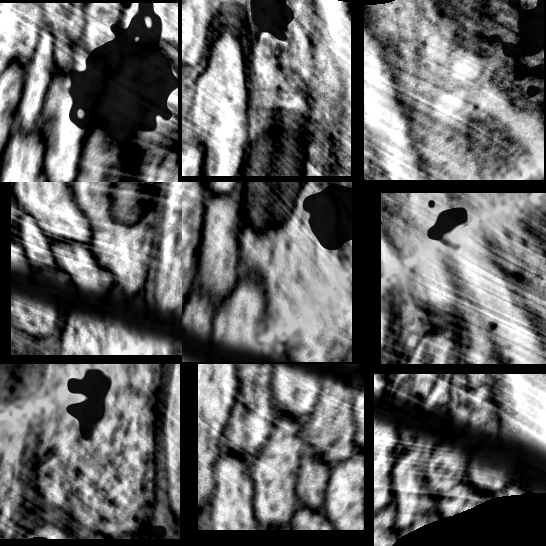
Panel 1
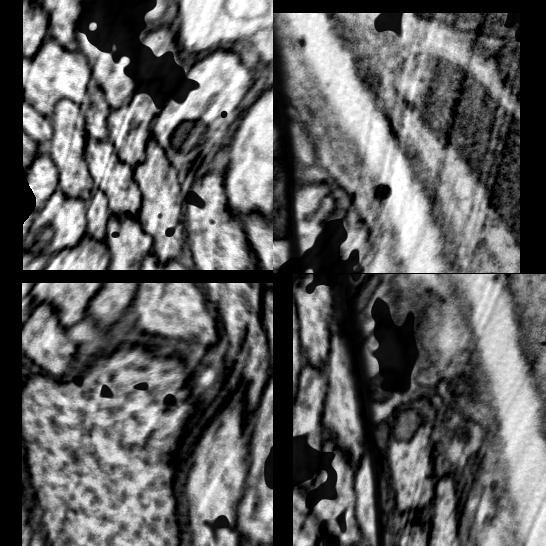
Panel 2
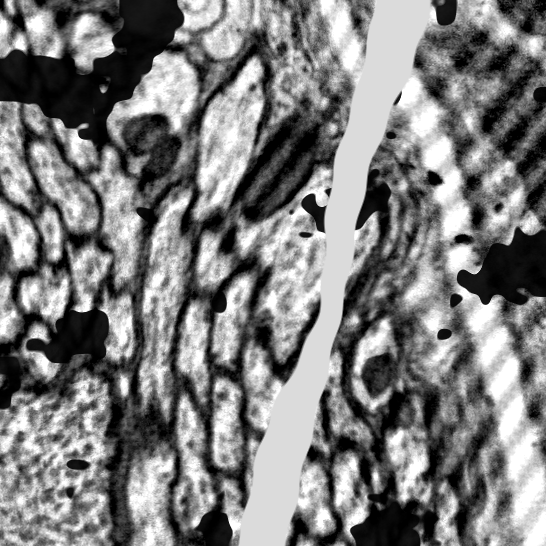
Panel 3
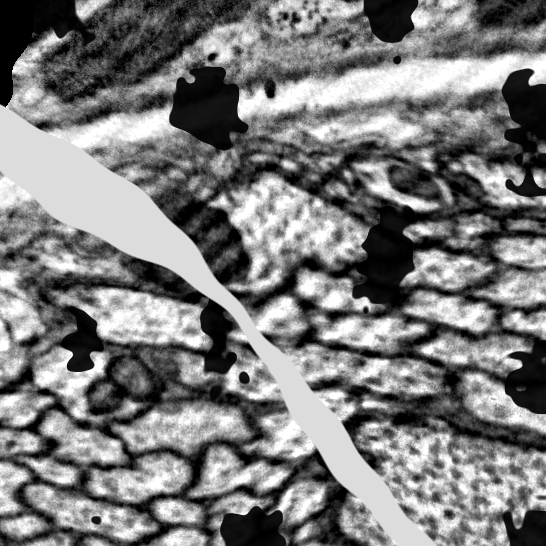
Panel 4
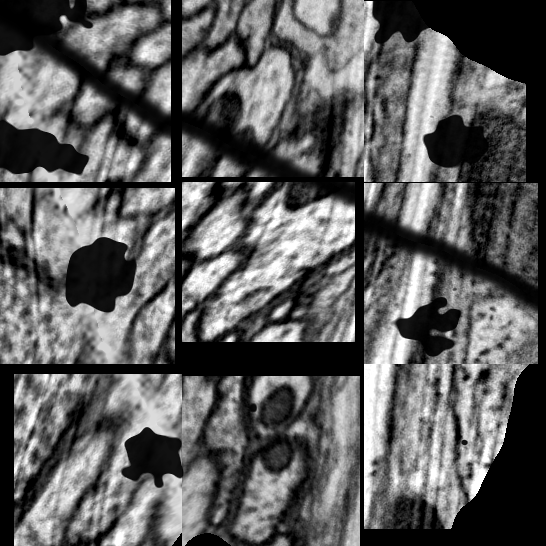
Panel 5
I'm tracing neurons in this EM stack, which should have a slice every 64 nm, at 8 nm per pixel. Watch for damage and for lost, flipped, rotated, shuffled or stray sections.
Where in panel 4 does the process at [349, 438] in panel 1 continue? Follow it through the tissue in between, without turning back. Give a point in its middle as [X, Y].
[514, 287]

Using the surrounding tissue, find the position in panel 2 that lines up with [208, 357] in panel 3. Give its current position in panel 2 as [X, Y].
[299, 358]

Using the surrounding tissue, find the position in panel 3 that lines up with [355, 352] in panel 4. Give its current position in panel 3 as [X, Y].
[173, 357]

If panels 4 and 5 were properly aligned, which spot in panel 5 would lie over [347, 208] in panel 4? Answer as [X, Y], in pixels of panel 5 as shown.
[274, 300]

